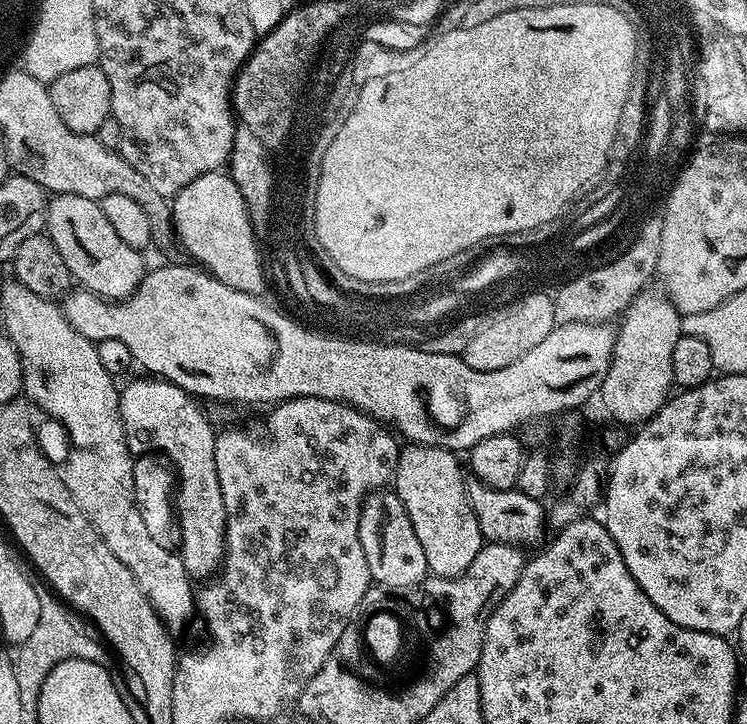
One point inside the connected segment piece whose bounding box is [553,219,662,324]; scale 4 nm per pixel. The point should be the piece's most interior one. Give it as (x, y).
(593, 299)

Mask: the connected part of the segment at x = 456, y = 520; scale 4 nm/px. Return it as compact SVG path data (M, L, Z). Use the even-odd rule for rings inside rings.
M408 442L396 457L394 491L402 506L406 506L410 522L414 522L414 534L418 534L418 542L422 542L432 576L461 576L486 543L468 501L463 471L461 457L448 448Z

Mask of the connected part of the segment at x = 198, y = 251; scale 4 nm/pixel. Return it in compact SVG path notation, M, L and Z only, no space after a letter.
M221 170L194 178L190 186L171 197L170 203L175 239L193 256L191 259L218 282L251 296L260 296L263 290L262 248L256 243L243 190L229 173Z

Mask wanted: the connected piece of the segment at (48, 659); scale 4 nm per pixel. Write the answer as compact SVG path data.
M40 586L37 592L40 607L38 626L34 626L34 630L30 633L30 638L26 638L26 642L17 644L14 648L20 653L20 656L24 656L24 672L20 672L20 676L16 676L16 684L20 684L20 688L24 688L24 696L28 696L28 692L32 692L32 696L40 696L40 687L46 674L50 674L50 670L54 670L54 666L58 666L58 662L63 660L85 660L105 666L111 665L111 660L114 660L113 653L95 635L92 637L75 620L77 617L74 615L73 609L65 604L51 587Z

